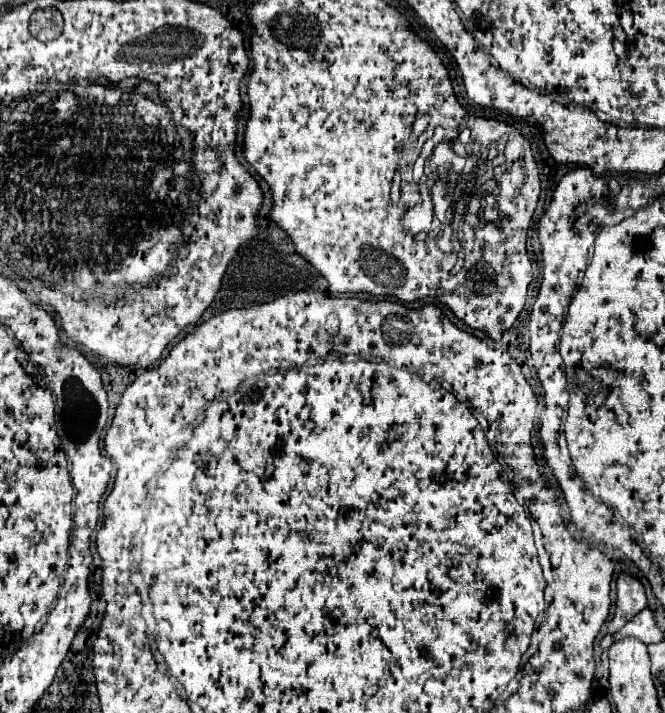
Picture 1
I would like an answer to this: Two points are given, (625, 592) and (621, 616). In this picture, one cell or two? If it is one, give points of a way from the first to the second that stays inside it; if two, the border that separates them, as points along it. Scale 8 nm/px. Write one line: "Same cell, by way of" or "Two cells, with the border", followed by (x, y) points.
Same cell, by way of (626, 604)

